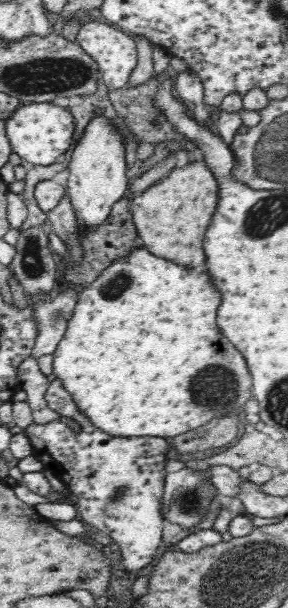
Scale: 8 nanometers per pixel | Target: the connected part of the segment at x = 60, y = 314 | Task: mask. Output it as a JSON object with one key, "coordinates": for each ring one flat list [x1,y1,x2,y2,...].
{"coordinates":[[67,288,53,301,49,299,47,303,37,305,35,318,38,321,38,336,30,353,31,358,38,360,43,355,53,355,59,341,65,335,77,299,78,290]]}

